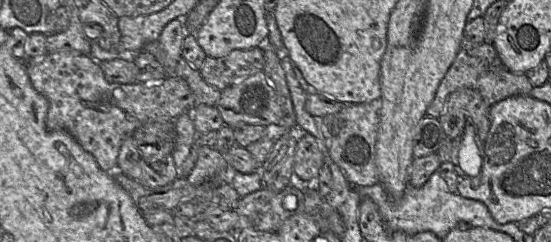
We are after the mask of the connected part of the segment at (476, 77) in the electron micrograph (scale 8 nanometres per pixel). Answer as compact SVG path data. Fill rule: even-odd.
M483 42L472 48L461 47L441 80L435 97L426 110L426 115L439 118L449 95L460 88L476 89L489 105L493 105L507 97L529 95L533 85L525 73L513 73L504 66L491 42Z

